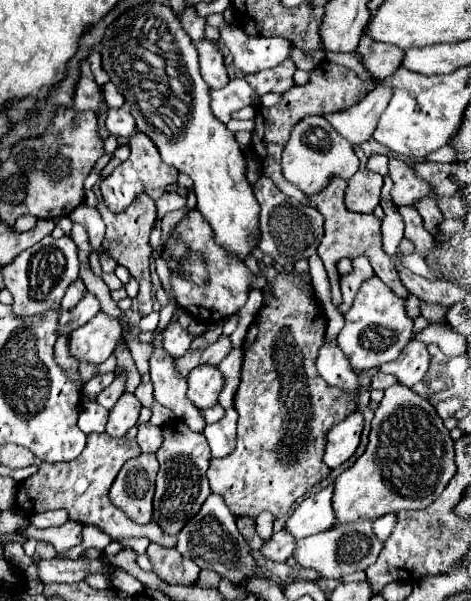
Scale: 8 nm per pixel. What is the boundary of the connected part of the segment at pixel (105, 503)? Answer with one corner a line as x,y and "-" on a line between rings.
102,432
102,434
88,434
86,448
82,450
82,454
76,460
70,460
70,462
64,462
64,464
42,462
38,472
18,486
18,504
16,506
20,510
28,512
28,514
64,508
64,510
68,510
72,520
82,522
82,524
94,524
100,530
104,530
112,540
146,536
146,538
150,538
156,544
174,548
176,536
164,534
158,528
158,524
154,524
154,522
148,522
148,524
132,522
108,498
108,490
110,490
116,474
124,466
124,462
130,460
130,458
136,458
138,454
140,454
140,448
138,448
136,440
112,438
106,432

